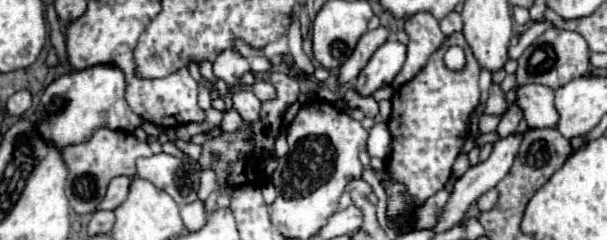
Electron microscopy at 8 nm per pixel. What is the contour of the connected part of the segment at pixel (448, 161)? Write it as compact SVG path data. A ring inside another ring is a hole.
M454 32L430 56L428 64L410 82L400 86L392 96L392 118L388 122L388 128L390 128L390 134L392 134L392 152L388 156L388 170L390 170L394 180L408 186L408 192L414 196L416 202L424 202L426 198L436 194L440 188L446 186L446 182L450 178L452 164L454 164L454 160L456 160L456 156L458 156L458 152L460 152L460 148L466 140L466 134L468 134L470 114L474 112L474 108L478 106L478 100L480 100L478 74L480 74L480 66L474 58L470 46L466 44L462 32ZM450 46L460 46L466 54L466 66L460 72L452 72L444 64L444 54Z

